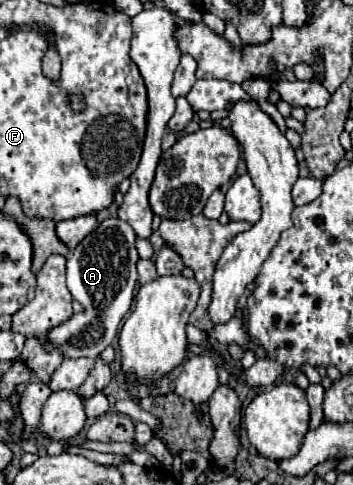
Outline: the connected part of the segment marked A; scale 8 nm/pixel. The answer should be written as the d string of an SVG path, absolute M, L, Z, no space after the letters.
M105 218L89 236L85 236L77 248L67 256L67 288L75 296L77 302L83 304L85 312L75 314L61 326L53 328L47 336L47 350L53 350L53 346L59 346L65 356L69 358L97 358L117 336L117 328L123 320L123 316L129 312L135 288L137 288L137 250L135 250L135 232L129 228L129 224L121 218Z

